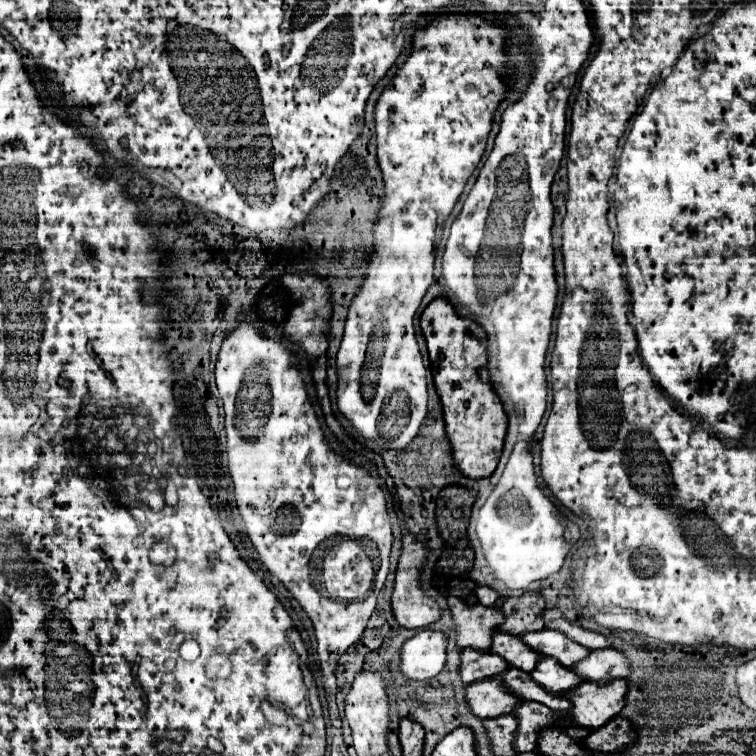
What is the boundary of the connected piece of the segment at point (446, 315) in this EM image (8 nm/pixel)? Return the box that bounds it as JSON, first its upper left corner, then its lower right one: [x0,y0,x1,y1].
[420,298,508,478]

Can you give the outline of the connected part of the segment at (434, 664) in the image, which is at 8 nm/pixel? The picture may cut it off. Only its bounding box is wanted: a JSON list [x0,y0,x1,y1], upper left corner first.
[400,630,446,680]

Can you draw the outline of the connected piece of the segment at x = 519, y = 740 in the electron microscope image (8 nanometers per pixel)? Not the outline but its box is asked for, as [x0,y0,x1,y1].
[512,702,562,752]

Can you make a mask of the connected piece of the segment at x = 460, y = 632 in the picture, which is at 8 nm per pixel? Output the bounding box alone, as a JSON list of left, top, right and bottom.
[452,602,504,650]

